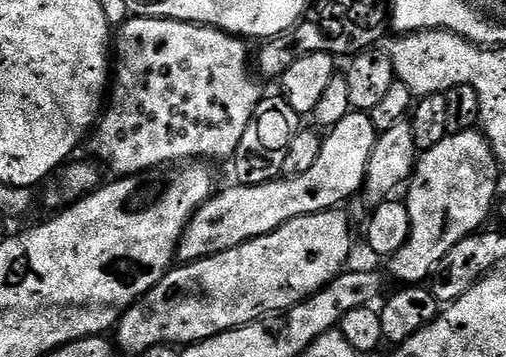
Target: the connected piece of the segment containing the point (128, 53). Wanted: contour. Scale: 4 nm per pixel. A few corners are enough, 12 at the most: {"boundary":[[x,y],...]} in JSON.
{"boundary":[[131,16],[91,134],[113,176],[232,159],[246,39]]}

